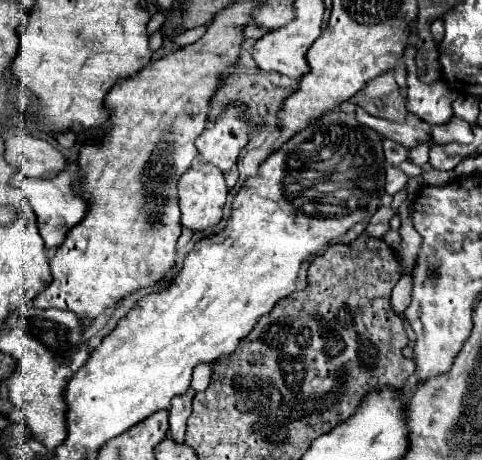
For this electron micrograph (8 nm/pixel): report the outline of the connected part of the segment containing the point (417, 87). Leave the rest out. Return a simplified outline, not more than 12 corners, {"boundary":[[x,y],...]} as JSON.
{"boundary":[[413,44],[405,48],[407,110],[445,124],[457,90],[419,82]]}

